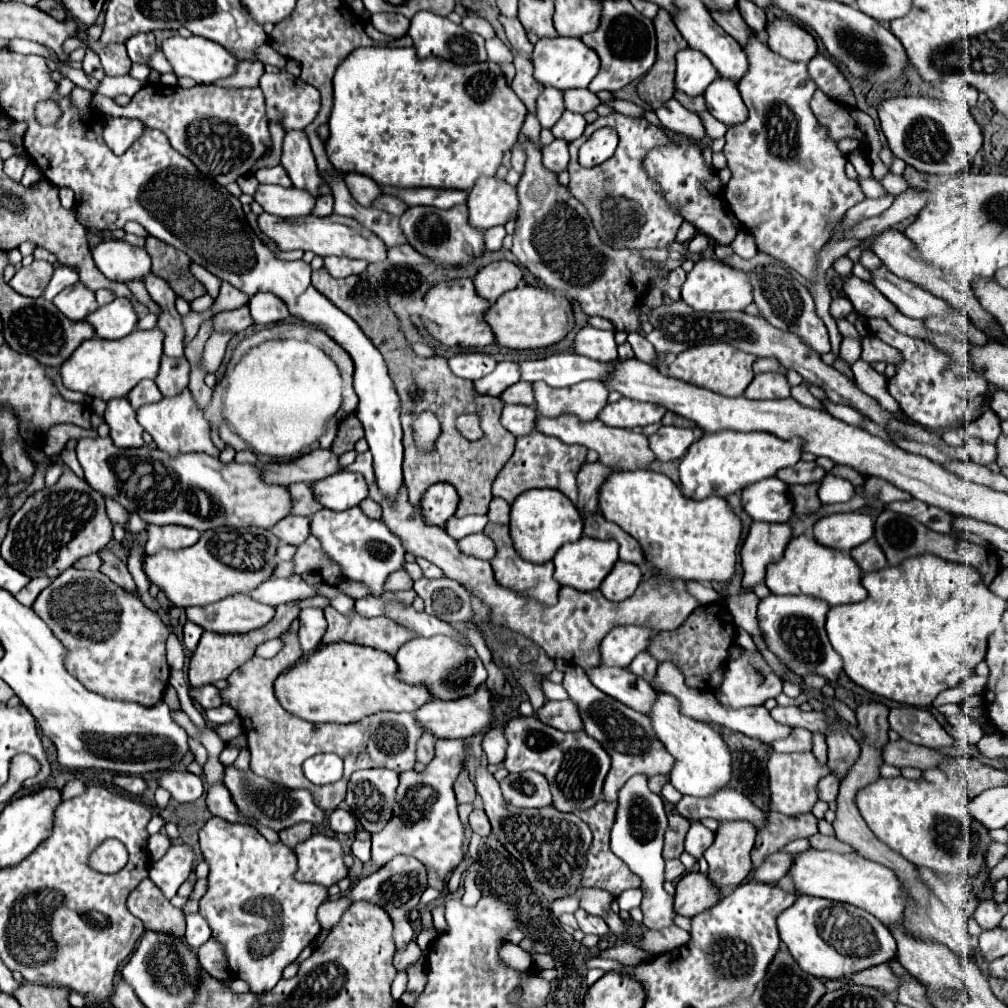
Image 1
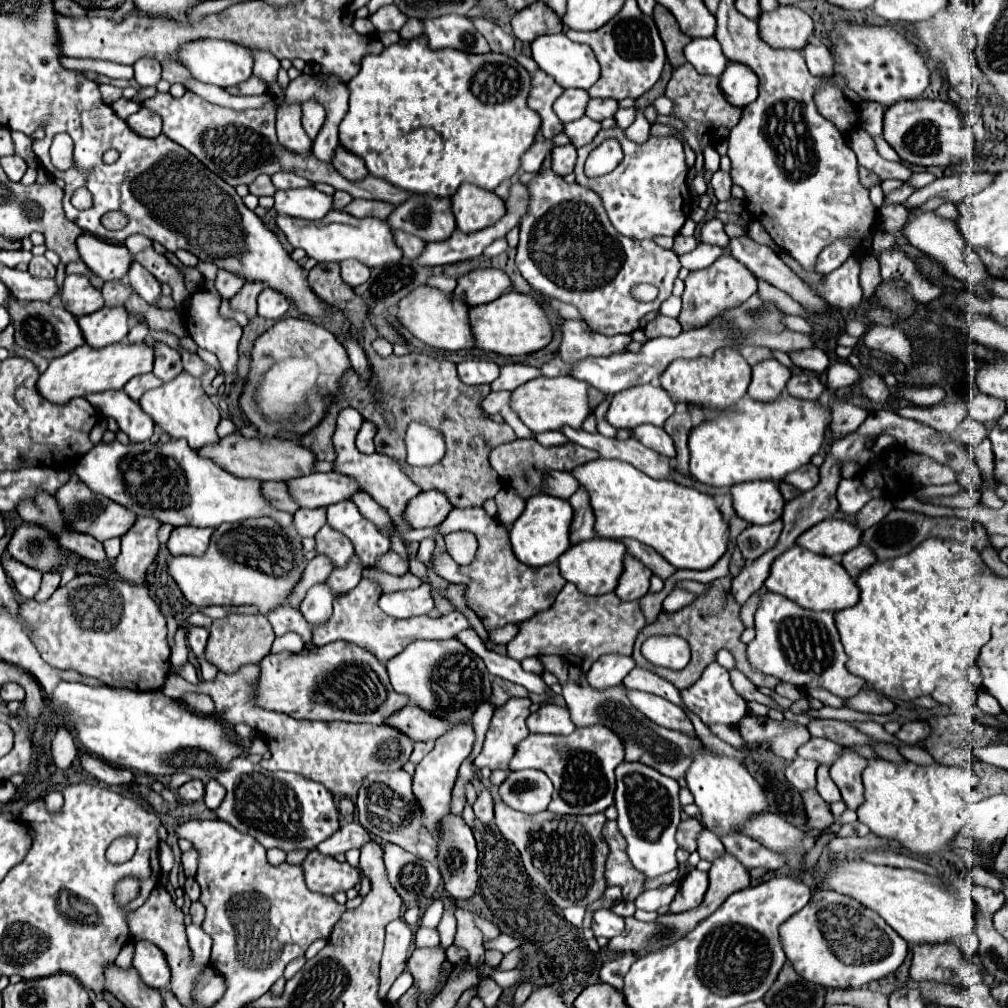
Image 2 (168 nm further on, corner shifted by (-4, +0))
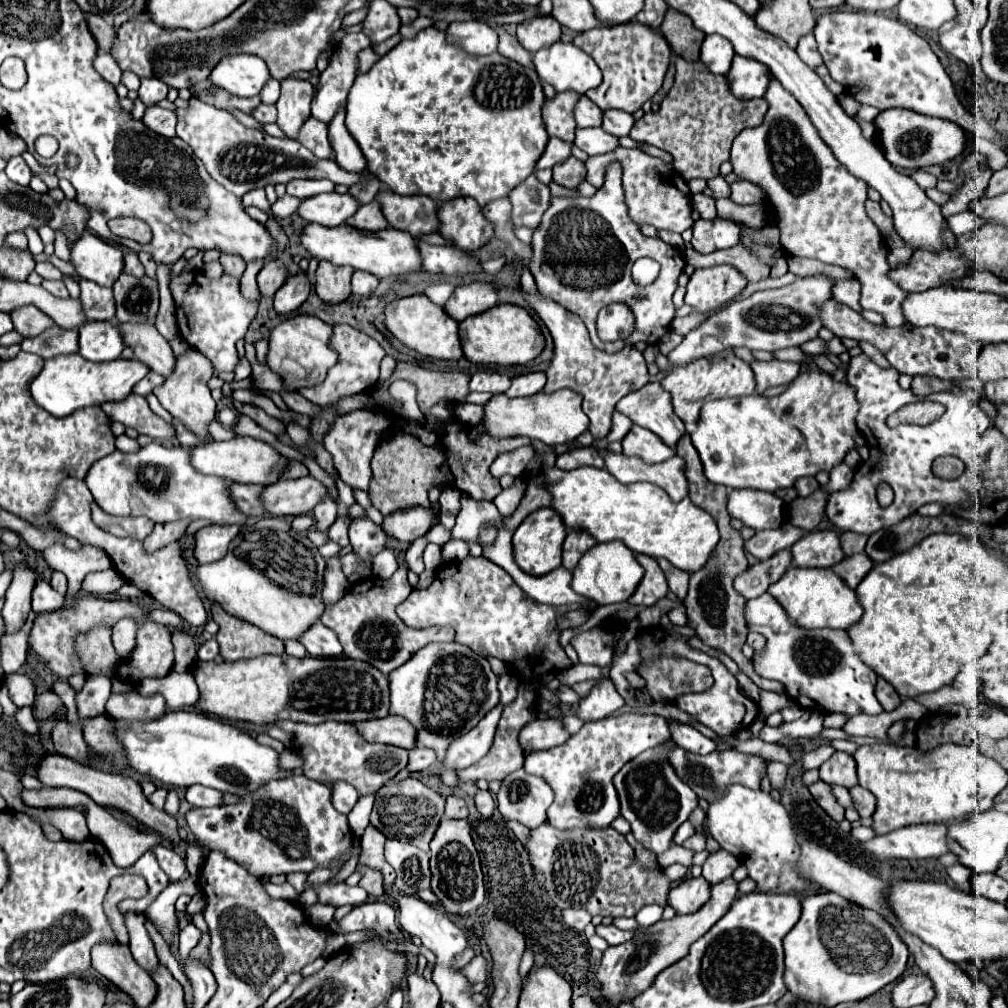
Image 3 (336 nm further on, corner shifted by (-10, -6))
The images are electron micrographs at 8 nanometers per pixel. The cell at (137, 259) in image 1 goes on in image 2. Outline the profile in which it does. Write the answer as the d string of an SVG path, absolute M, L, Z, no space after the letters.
M83 233L77 239L77 249L85 265L103 281L123 279L133 263L133 255L123 243L109 243L91 233Z

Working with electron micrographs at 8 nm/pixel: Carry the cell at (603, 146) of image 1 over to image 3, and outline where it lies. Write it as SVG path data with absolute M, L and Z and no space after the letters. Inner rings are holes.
M612 163L607 167L601 189L593 197L553 197L551 207L533 235L533 257L529 269L543 295L555 299L559 305L581 317L597 349L615 353L625 345L635 345L639 341L657 345L659 339L669 333L675 317L671 297L677 289L677 277L685 269L685 257L661 239L645 237L639 231L637 223L629 217L627 205L623 203L621 167L619 163ZM639 257L651 257L661 265L661 273L653 285L639 287L631 281L631 267ZM617 301L627 303L633 309L635 331L627 337L627 341L603 343L597 335L595 319L603 307Z

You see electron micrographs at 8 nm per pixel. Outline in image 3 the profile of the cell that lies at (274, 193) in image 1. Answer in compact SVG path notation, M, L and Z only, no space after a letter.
M321 193L311 199L305 199L299 205L297 213L311 223L335 227L335 225L341 225L351 215L355 215L355 211L359 207L361 207L361 203L355 197L351 197L349 193L345 193L345 195Z

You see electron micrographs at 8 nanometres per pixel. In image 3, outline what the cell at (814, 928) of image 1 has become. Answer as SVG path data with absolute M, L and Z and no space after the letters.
M835 893L809 895L801 901L801 917L783 939L787 989L807 1003L833 1007L859 1001L897 981L909 957L895 929L875 911L859 907Z

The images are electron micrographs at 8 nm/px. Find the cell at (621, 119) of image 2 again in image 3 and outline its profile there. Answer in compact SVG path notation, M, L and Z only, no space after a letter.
M675 55L675 83L661 103L657 113L645 113L635 121L629 137L655 145L675 157L675 171L683 179L713 179L719 175L721 163L729 161L729 149L733 139L747 127L763 123L767 113L767 101L761 99L735 99L725 75L711 75L701 61L683 61Z

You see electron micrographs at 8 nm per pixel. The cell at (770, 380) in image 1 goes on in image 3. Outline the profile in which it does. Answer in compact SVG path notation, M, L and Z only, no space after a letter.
M771 359L771 361L751 361L751 369L755 373L757 393L763 393L767 387L791 383L799 375L801 365L793 361Z

